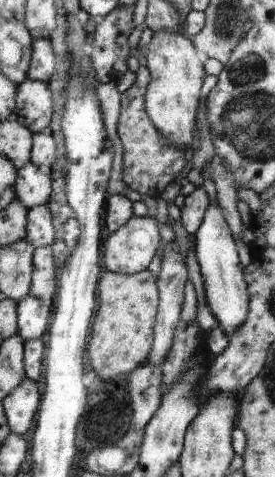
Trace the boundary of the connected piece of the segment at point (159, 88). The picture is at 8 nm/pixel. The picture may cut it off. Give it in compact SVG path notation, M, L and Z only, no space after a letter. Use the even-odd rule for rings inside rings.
M162 29L162 31L153 31L152 39L147 46L148 52L146 53L146 65L149 72L152 74L152 79L149 83L148 95L145 96L145 108L148 110L149 117L153 120L153 124L157 126L167 138L169 138L170 145L176 145L176 147L183 152L188 152L186 149L182 149L182 145L192 143L192 127L196 125L196 109L198 109L198 103L200 103L200 89L202 89L202 81L204 81L204 77L206 77L206 73L204 73L204 65L202 65L202 61L196 57L196 49L194 49L195 45L192 45L186 37L182 37L180 31L176 33L170 33L170 31L166 31L166 29Z

